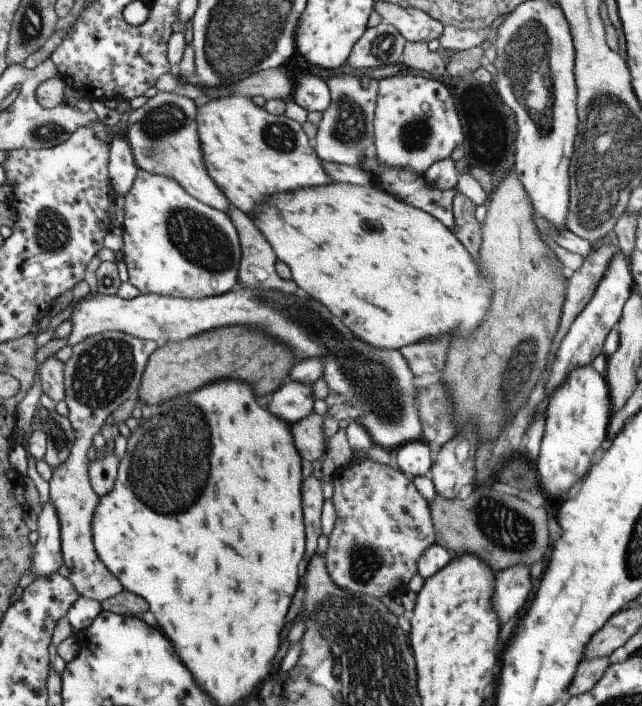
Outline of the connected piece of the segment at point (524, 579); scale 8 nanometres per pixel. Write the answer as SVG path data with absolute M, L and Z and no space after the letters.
M523 564L511 566L495 574L491 606L499 624L505 624L513 614L517 614L529 594L529 568Z

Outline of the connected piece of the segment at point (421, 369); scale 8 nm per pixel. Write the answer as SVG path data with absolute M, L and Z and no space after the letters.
M435 338L435 340L421 340L415 344L407 344L399 348L397 352L409 362L409 370L419 374L433 374L439 372L445 358L445 348L449 344L449 338Z

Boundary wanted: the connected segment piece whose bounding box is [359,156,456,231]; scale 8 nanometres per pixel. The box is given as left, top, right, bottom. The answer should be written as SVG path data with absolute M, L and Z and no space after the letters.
M365 156L365 158L361 158L359 168L365 170L365 172L369 172L369 174L375 178L373 186L377 186L382 191L385 191L387 195L396 197L401 200L401 202L406 202L409 206L413 206L413 208L422 210L429 214L429 216L437 218L437 220L450 231L454 228L452 200L455 196L456 189L437 190L437 188L431 188L431 186L425 184L423 176L415 175L409 168L386 168L377 162L376 157Z

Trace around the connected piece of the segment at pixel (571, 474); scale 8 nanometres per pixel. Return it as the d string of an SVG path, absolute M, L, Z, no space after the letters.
M590 364L573 368L561 386L553 390L549 406L545 408L547 414L543 414L544 430L535 465L539 488L547 496L561 500L561 496L587 474L591 456L605 438L608 395L604 376Z

